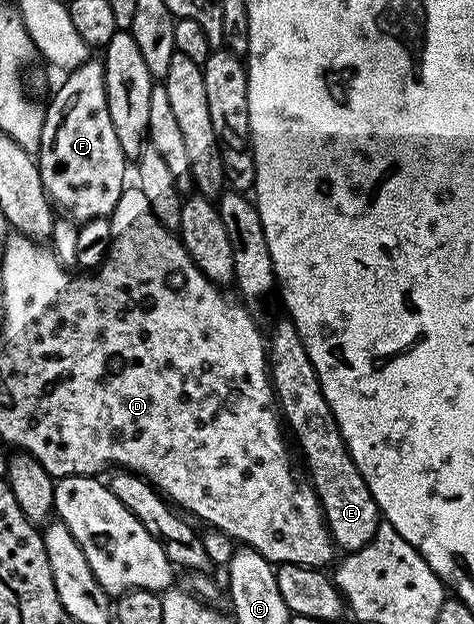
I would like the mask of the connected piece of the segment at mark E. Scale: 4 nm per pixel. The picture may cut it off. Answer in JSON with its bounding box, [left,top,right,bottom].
[267,319,383,553]

